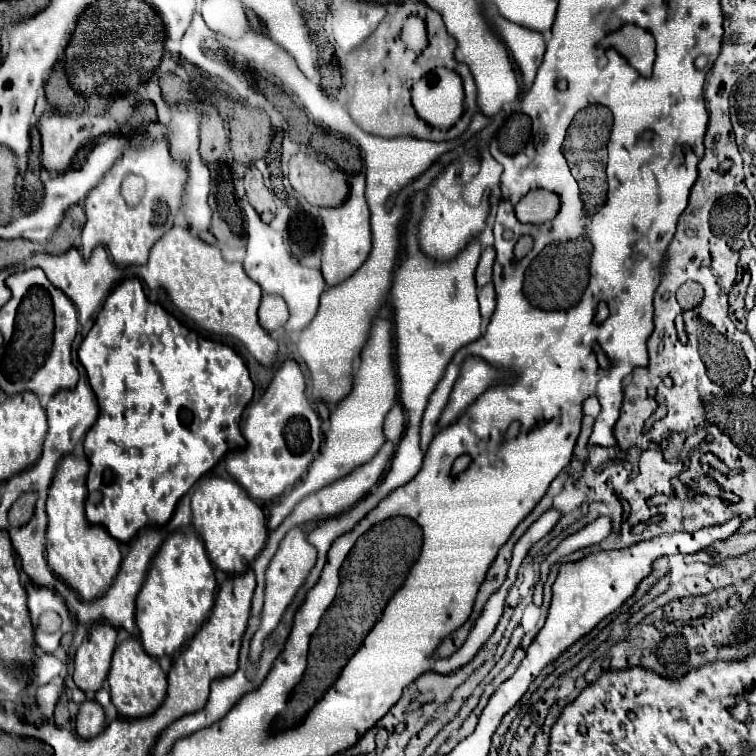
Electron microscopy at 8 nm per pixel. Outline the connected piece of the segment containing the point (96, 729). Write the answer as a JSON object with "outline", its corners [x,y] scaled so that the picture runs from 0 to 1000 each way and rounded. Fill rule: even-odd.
{"outline":[[[112,927],[104,935],[102,954],[99,954],[102,972],[115,980],[120,975],[128,975],[136,967],[136,962],[139,962],[139,946],[134,933],[128,927]]]}

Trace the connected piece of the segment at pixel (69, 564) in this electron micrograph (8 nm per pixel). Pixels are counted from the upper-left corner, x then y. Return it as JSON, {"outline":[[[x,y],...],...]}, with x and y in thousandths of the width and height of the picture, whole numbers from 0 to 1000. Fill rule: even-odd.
{"outline":[[[89,602],[81,607],[73,634],[65,644],[62,657],[62,747],[75,763],[99,779],[110,795],[123,795],[126,790],[134,790],[149,771],[163,731],[157,726],[157,718],[131,694],[118,694],[112,687],[112,631],[115,631],[115,607]]]}

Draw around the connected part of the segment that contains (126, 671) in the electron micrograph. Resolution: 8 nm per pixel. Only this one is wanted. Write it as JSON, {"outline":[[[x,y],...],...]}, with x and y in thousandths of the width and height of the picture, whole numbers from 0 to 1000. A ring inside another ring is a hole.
{"outline":[[[168,845],[152,858],[142,903],[147,911],[147,927],[155,935],[157,946],[171,951],[187,951],[200,946],[216,930],[221,917],[221,893],[210,882],[210,874],[189,861],[184,845]]]}

